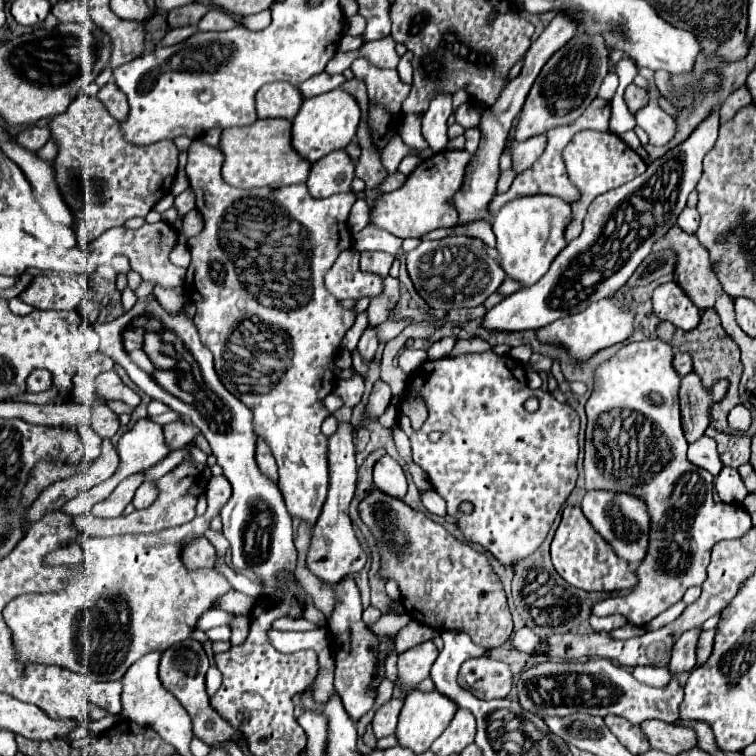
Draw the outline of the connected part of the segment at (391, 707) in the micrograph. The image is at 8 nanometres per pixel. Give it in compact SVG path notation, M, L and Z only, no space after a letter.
M390 698L386 704L382 704L374 718L372 718L372 730L376 734L376 738L384 738L396 732L396 722L398 722L398 714L402 710L402 698Z

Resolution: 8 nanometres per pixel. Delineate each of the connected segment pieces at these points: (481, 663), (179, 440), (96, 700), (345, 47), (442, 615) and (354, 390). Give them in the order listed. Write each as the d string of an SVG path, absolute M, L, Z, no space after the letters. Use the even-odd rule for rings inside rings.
M488 656L470 658L460 668L458 684L484 700L506 698L512 688L512 672L508 664L500 660Z
M182 418L164 426L164 438L171 450L183 448L192 442L200 430L190 421Z
M120 680L96 682L96 684L90 684L88 688L88 700L100 708L106 708L112 714L120 714L120 708L122 708L120 690L122 690Z
M344 35L340 42L338 47L338 52L347 52L352 51L360 48L363 44L364 40L362 36L350 36L350 35Z
M376 486L358 506L360 520L370 528L380 552L380 576L394 580L402 592L402 604L412 620L436 632L454 630L470 634L472 642L486 650L502 646L512 634L512 616L498 576L484 554L458 542L442 524L412 510L404 500L380 494Z
M355 372L351 378L346 378L346 380L338 380L332 394L340 396L344 406L352 408L360 402L360 398L364 393L364 380L360 374Z

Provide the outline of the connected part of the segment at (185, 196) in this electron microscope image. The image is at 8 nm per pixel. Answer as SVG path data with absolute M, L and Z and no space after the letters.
M186 190L186 192L182 192L180 196L176 196L174 206L176 206L176 208L178 208L178 212L180 212L180 220L176 220L174 228L176 228L176 230L180 230L182 216L184 216L184 214L188 214L188 212L194 208L194 194L192 194L192 190Z

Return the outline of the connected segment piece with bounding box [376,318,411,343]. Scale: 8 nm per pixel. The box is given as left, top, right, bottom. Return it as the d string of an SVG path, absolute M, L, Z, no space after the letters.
M408 318L400 321L387 320L376 327L377 337L380 342L387 343L391 339L398 336L405 327L411 324Z

